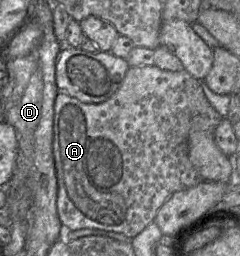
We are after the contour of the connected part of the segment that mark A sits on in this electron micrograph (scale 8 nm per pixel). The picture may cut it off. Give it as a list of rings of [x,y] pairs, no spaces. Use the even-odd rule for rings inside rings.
[[[130,67],[117,92],[98,104],[83,103],[58,92],[54,102],[53,157],[57,175],[57,214],[70,230],[101,229],[136,237],[151,222],[174,193],[203,182],[189,160],[191,120],[200,116],[215,130],[223,117],[207,100],[200,82],[187,71],[166,71],[159,67]]]

